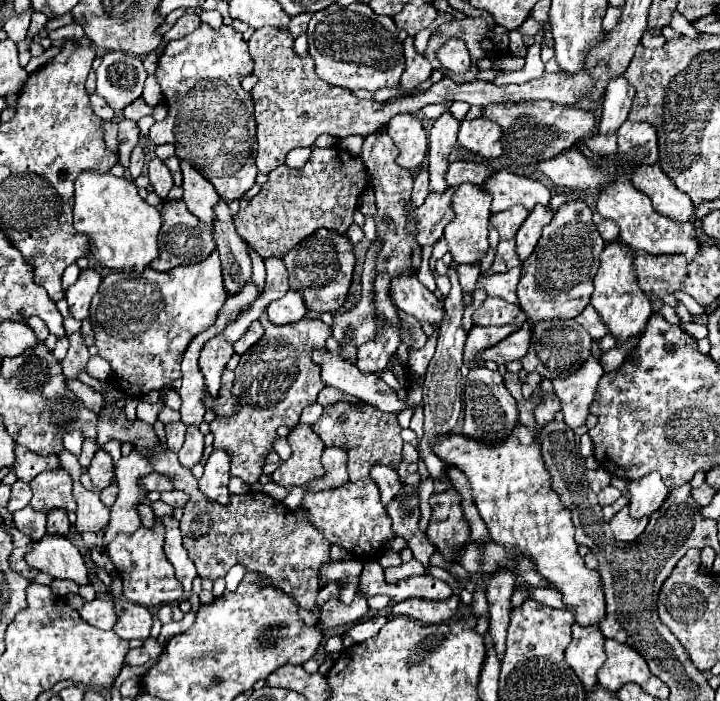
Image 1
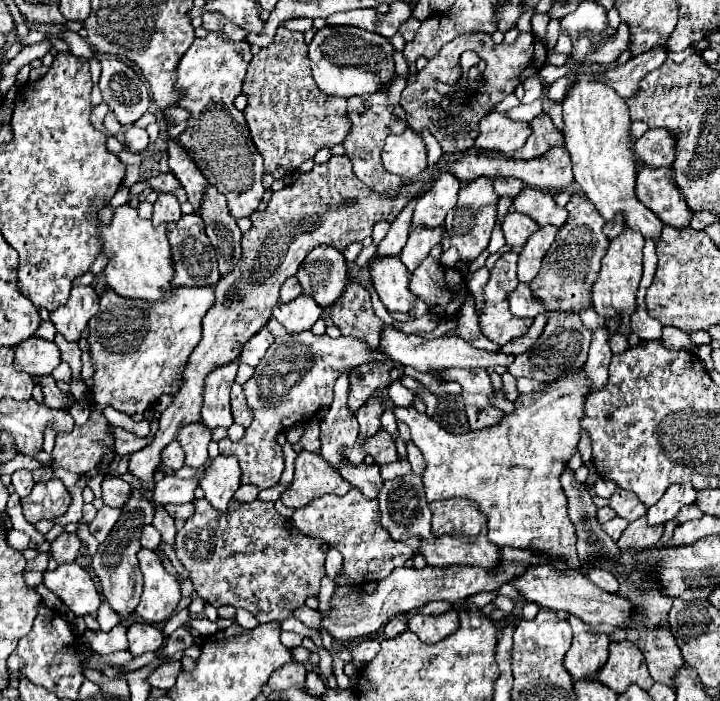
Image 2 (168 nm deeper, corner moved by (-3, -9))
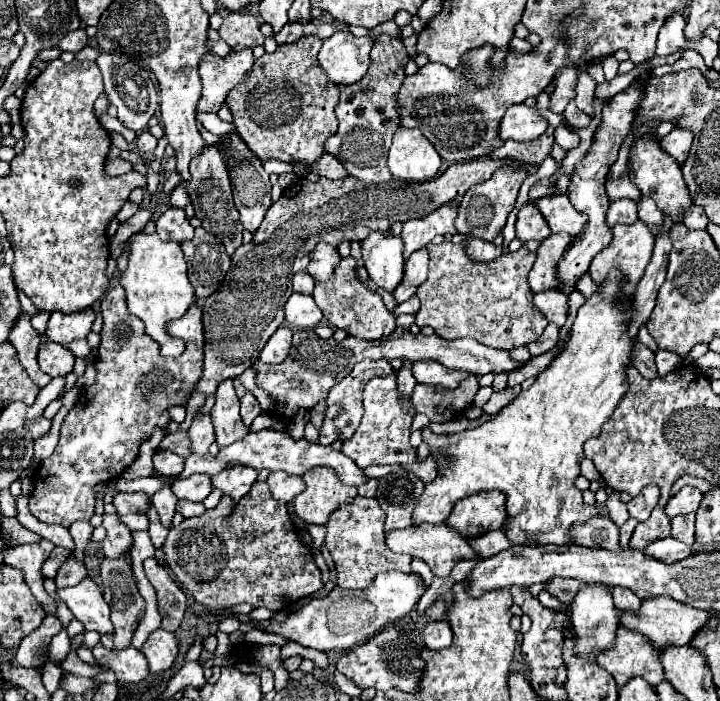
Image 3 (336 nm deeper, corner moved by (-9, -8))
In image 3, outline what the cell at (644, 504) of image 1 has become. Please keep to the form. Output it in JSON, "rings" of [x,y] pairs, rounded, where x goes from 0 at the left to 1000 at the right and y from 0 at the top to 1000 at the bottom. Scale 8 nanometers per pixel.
{"rings":[[[951,693],[940,708],[935,708],[935,710],[926,716],[924,728],[926,728],[926,736],[935,739],[935,736],[940,736],[940,733],[968,730],[971,719],[974,719],[974,702],[971,702],[968,696],[963,696],[963,693]]]}

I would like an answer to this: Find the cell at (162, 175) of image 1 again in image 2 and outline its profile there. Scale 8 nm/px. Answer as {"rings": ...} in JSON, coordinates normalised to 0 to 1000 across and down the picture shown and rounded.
{"rings":[[[221,275],[215,292],[213,292],[213,321],[224,321],[224,318],[235,318],[235,315],[246,315],[251,310],[251,298],[249,298],[249,287],[243,278],[238,275]]]}

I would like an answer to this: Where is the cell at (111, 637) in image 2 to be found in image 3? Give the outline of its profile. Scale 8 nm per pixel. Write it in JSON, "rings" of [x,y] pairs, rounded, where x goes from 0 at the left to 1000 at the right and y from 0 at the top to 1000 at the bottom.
{"rings":[[[135,919],[126,930],[135,947],[157,956],[163,964],[163,973],[168,976],[193,976],[207,964],[204,939],[199,936],[199,930],[188,927],[185,922],[163,930],[163,927],[149,927],[140,919]]]}

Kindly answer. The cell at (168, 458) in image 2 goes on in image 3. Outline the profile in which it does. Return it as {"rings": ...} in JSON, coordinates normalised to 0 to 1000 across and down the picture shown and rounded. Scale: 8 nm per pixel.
{"rings":[[[221,642],[213,648],[213,668],[218,679],[246,679],[254,670],[254,653],[235,642]]]}

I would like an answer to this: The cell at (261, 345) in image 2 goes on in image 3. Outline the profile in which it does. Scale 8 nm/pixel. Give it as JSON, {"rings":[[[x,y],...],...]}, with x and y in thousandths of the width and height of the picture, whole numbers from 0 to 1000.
{"rings":[[[390,465],[371,488],[371,494],[363,499],[363,516],[371,519],[390,519],[399,508],[401,508],[401,496],[404,496],[404,479],[407,471],[401,465]]]}

